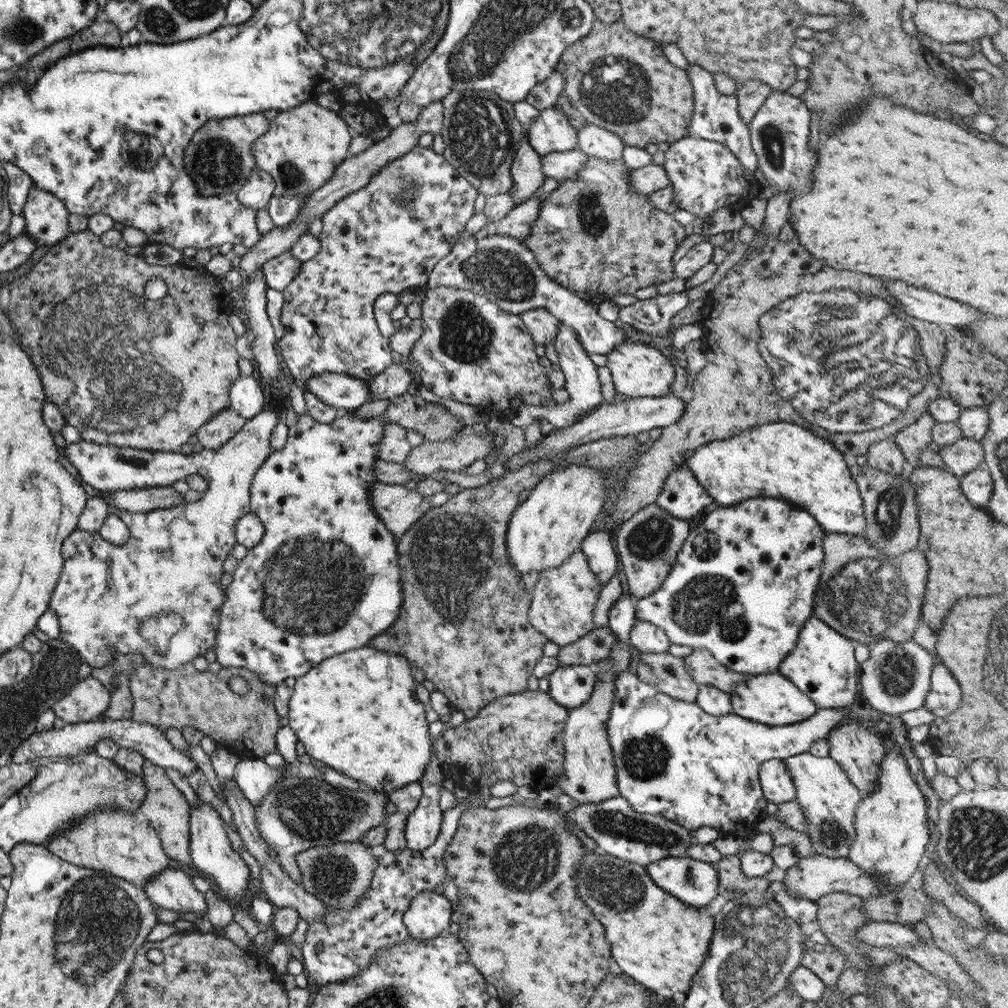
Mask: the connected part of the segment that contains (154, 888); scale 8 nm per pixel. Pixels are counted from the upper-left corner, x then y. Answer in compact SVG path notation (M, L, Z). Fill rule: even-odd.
M166 868L141 890L149 901L165 910L177 913L191 911L201 917L206 914L207 903L203 894L192 886L191 879L179 870Z

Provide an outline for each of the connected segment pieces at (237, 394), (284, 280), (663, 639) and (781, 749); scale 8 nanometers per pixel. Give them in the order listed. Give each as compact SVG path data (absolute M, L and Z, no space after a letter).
M241 376L229 386L229 408L244 419L250 419L262 410L266 393L253 376Z
M285 251L279 256L271 257L260 268L265 277L265 286L282 291L299 273L301 262L293 258L290 251Z
M635 618L629 633L629 643L633 649L645 653L663 653L671 644L663 631L653 623L642 622L642 620L635 620Z
M623 670L621 674L617 674L617 678L615 678L613 684L615 684L615 691L613 691L613 703L611 703L609 717L607 717L607 740L610 744L613 756L613 766L615 768L615 778L617 780L619 796L629 803L629 807L634 812L659 816L665 820L671 820L692 833L698 828L708 826L712 829L714 828L717 833L719 833L720 838L733 836L733 838L742 839L756 831L757 822L764 814L766 803L762 795L762 790L758 785L759 765L761 765L763 761L772 758L783 759L787 758L787 756L795 756L801 754L801 752L807 752L809 745L811 745L813 741L826 738L828 732L842 722L843 717L847 718L844 713L845 707L848 707L847 711L851 709L849 706L843 706L843 708L816 709L815 713L807 718L807 720L781 726L769 726L747 720L733 713L727 713L721 716L708 715L695 704L695 701L687 702L675 700L655 690L651 685L645 684L643 681L639 680L632 670Z

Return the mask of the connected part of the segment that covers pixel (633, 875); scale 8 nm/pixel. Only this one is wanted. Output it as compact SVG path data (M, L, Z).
M599 849L584 850L575 870L575 889L583 904L591 910L603 926L606 942L609 944L611 961L615 961L621 972L642 984L648 991L655 993L665 1002L675 994L687 994L691 977L703 963L708 950L708 942L713 936L714 919L709 914L709 906L693 908L674 896L658 888L647 875L644 867L623 862Z

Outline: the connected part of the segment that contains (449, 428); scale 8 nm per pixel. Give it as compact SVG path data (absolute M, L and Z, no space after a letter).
M408 393L391 398L383 415L401 428L415 430L425 441L445 441L456 432L466 430L460 418L450 414L445 406Z

